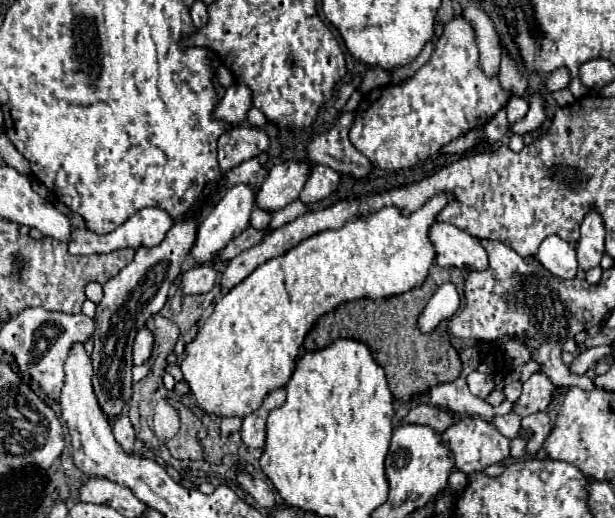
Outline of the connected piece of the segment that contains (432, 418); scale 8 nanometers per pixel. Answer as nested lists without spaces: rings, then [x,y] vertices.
[[[418,404],[414,408],[410,408],[410,412],[404,416],[406,424],[424,424],[434,428],[436,432],[444,432],[454,420],[452,414],[448,414],[446,410],[440,410],[436,406],[428,406],[428,404]]]

